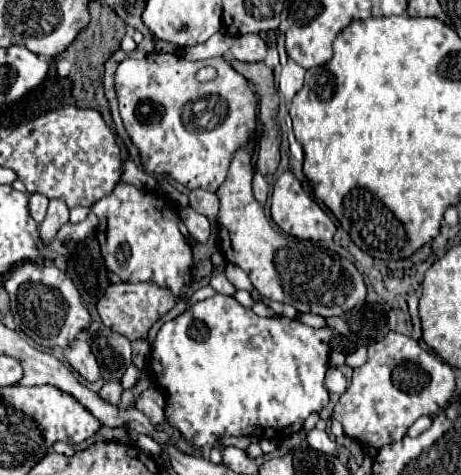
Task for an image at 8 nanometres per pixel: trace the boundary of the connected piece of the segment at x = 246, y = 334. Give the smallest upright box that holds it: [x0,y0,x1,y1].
[148,295,332,447]

